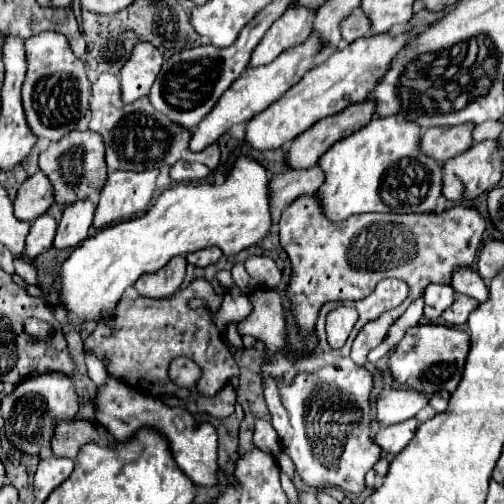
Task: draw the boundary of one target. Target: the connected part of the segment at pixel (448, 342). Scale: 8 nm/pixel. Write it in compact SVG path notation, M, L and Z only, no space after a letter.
M421 323L409 329L407 337L395 347L389 359L391 377L407 389L417 389L423 395L437 391L453 393L461 381L463 365L469 349L469 333L439 323Z

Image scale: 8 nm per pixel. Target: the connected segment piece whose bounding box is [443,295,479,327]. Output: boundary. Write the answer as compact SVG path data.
M457 295L455 303L443 313L443 319L447 325L465 325L467 323L467 317L471 315L471 311L475 311L479 307L479 303L475 299L469 299L469 297L463 297L463 295Z

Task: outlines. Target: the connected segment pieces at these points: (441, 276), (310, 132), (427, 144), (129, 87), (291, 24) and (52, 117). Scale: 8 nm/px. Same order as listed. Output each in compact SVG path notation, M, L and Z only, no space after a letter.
M313 195L295 199L281 215L279 241L291 261L287 297L291 301L291 315L299 329L299 337L309 339L315 335L317 315L325 303L365 299L379 281L387 277L403 279L411 289L407 301L367 323L355 337L350 357L357 365L363 365L367 353L385 339L387 329L423 295L427 285L449 285L455 269L473 267L483 233L485 219L475 209L461 205L441 213L391 215L389 219L383 219L379 213L363 213L349 217L339 225L331 225L323 213L319 213L319 203Z
M363 101L363 103L355 103L355 105L349 105L347 109L343 109L339 115L331 115L331 117L325 117L321 121L317 121L315 127L303 131L289 147L287 155L285 155L285 165L289 169L311 169L317 159L327 151L331 149L337 141L341 141L343 137L349 137L353 131L361 129L363 125L367 125L371 121L375 113L375 103L373 101Z
M457 125L457 127L431 127L421 133L419 151L435 161L447 161L457 157L459 153L471 147L471 131L473 125Z
M137 43L131 51L131 57L125 59L121 67L121 101L133 103L143 95L149 95L149 89L161 69L163 53L149 43Z
M287 9L263 35L259 45L253 49L247 67L261 67L271 63L283 51L303 43L311 35L315 11L311 9Z
M43 31L25 39L27 75L23 81L25 119L35 137L59 141L77 129L77 121L89 109L89 79L85 63L77 59L61 33Z

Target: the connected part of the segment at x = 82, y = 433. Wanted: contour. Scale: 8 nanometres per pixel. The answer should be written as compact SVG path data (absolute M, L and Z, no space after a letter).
M75 419L75 421L63 421L57 425L51 445L53 445L55 457L77 459L79 449L87 443L97 443L101 447L115 447L117 439L101 423Z

